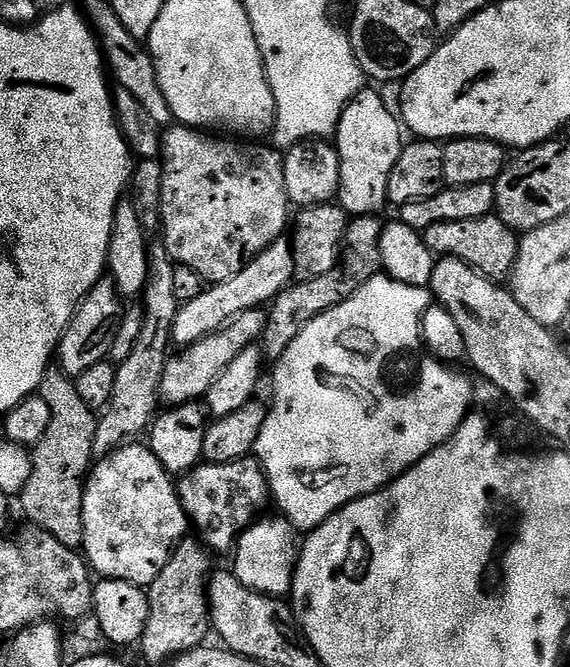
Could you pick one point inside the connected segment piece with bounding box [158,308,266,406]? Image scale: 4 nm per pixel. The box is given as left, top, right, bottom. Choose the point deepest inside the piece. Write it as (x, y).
(186, 378)

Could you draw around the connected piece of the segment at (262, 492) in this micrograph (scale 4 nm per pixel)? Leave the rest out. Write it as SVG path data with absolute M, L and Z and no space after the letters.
M245 458L242 460L231 460L221 464L210 464L201 462L196 467L183 473L178 480L178 499L180 510L184 513L187 523L192 524L200 531L199 539L205 549L213 553L224 552L233 547L240 533L257 519L260 507L264 504L264 499L269 499L268 482L264 478L264 471L260 466L259 460L255 458Z

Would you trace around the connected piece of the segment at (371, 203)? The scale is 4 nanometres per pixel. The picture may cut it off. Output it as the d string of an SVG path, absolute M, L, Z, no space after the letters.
M370 88L362 89L351 98L339 119L334 133L334 147L339 154L339 190L337 203L347 215L377 215L387 203L390 171L398 160L404 145L402 126L399 117L388 108L383 98Z

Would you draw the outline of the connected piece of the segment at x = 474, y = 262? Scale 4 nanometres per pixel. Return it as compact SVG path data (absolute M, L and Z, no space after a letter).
M495 214L482 218L466 218L465 221L434 222L432 226L424 229L422 235L426 247L437 257L453 256L458 258L469 264L475 272L480 272L489 280L497 282L503 281L503 276L505 279L511 273L512 266L516 261L516 250L520 245L516 229L506 226L506 222L502 222L500 217Z

